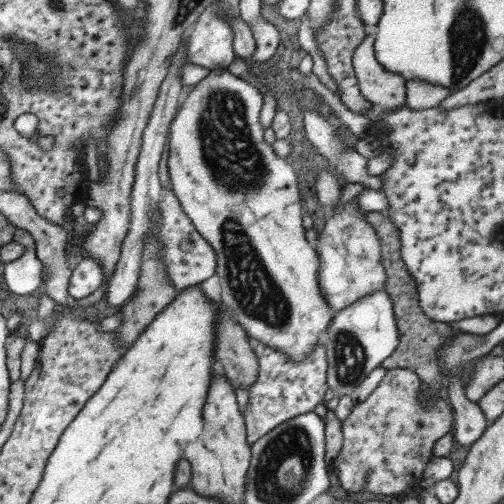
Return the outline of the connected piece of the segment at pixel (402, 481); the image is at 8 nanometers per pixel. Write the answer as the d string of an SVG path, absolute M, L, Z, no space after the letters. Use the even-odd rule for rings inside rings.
M405 368L387 369L382 379L379 381L375 389L362 401L357 404L353 404L349 415L341 421L341 433L342 433L342 447L339 450L332 463L337 468L337 476L339 484L346 492L361 492L368 488L369 494L381 494L381 496L391 496L391 494L402 496L405 488L415 487L418 485L419 478L423 474L423 469L426 464L431 460L432 448L435 441L439 440L439 437L446 435L451 430L453 425L453 413L452 408L443 401L441 398L429 402L429 404L421 404L419 402L419 391L421 391L422 383L418 379L418 376Z

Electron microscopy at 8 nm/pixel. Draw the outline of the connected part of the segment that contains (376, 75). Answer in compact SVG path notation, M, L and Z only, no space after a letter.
M373 34L357 45L351 56L354 75L358 88L378 112L393 112L405 104L404 80L387 72L373 54Z

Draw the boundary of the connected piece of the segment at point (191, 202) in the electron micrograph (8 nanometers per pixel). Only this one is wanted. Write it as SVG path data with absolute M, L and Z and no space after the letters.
M215 69L209 72L207 78L203 78L199 84L189 88L181 98L181 106L170 126L168 138L168 168L169 181L181 201L184 211L191 217L198 232L211 244L218 257L219 282L221 286L222 303L231 311L237 322L263 344L271 346L277 352L283 352L291 363L303 363L318 346L317 336L325 332L330 320L334 318L334 312L326 303L321 294L321 286L318 284L319 260L317 250L313 250L307 243L305 226L303 226L303 197L299 188L299 175L295 168L283 157L275 153L272 144L265 141L266 128L262 123L262 110L264 107L264 95L259 89L245 81L243 77L235 76L228 69Z

